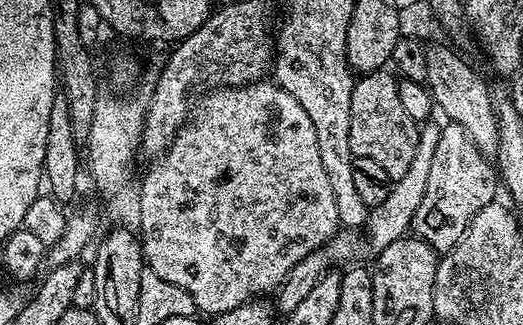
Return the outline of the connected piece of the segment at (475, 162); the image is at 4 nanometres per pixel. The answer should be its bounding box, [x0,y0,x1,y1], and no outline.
[411,124,498,251]

